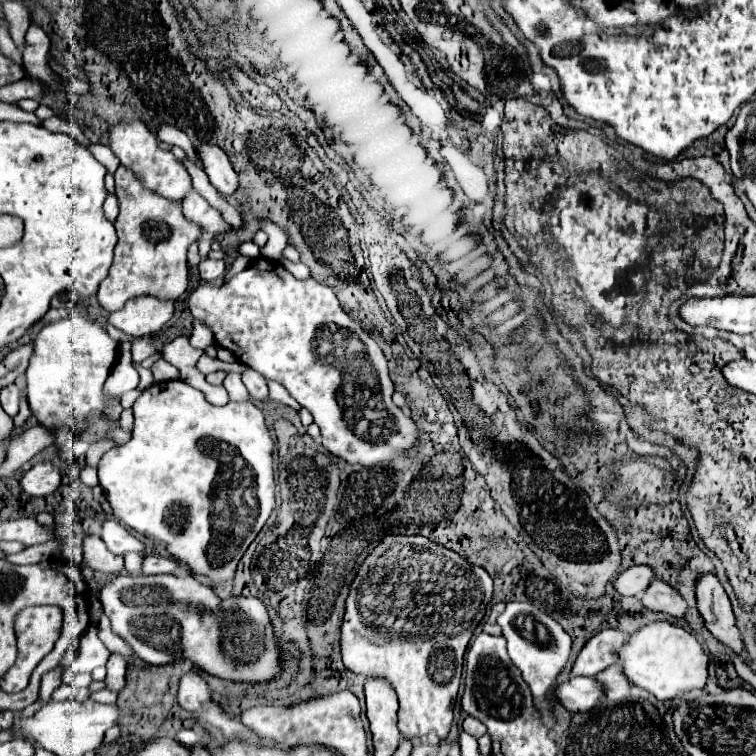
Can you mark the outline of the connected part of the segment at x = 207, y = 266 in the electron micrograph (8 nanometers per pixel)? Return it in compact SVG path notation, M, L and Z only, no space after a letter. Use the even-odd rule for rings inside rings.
M206 258L200 262L200 278L210 282L210 280L216 280L220 276L224 276L226 272L226 266L224 266L224 260L214 260L214 258Z

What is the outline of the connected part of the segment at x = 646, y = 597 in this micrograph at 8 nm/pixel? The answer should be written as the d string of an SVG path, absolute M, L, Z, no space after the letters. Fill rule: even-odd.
M652 580L648 590L642 594L640 602L652 610L652 612L662 612L662 614L670 614L676 618L682 618L686 612L686 602L684 598L666 582L660 580Z

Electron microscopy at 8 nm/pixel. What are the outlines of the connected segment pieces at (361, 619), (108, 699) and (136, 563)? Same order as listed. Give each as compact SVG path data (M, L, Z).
M386 536L364 560L352 582L342 624L342 662L354 674L384 678L398 694L398 728L406 740L436 732L446 740L452 726L452 702L458 696L462 656L474 628L486 614L492 598L492 578L480 566L472 566L460 554L434 544L424 536Z
M104 688L104 690L100 690L100 692L94 692L94 694L90 696L90 700L100 702L100 704L114 704L116 698L118 698L118 694L116 694L116 692L110 692L108 688Z
M126 554L124 556L124 562L126 562L126 572L128 574L140 574L142 572L142 556L140 554Z

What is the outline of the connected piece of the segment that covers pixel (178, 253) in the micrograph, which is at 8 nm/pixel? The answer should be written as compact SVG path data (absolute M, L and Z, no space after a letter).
M118 166L114 180L120 206L120 214L114 222L118 242L110 272L100 282L100 306L108 312L114 312L122 308L122 302L144 294L162 300L176 300L188 286L186 250L198 240L200 228L182 216L182 206L178 202L170 202L146 190L136 174L132 174L128 168L124 170L124 166Z

